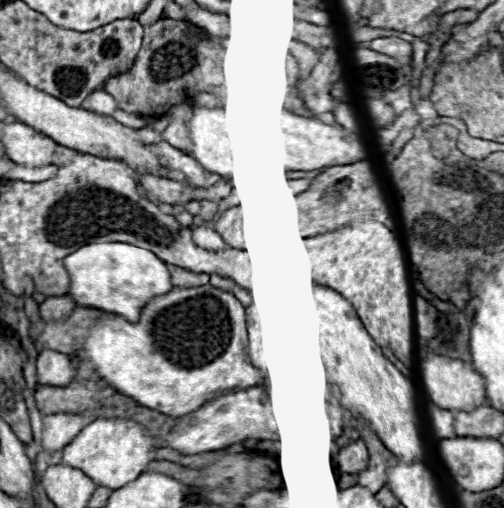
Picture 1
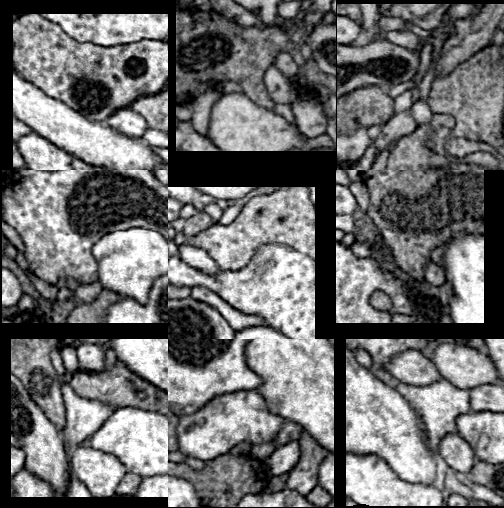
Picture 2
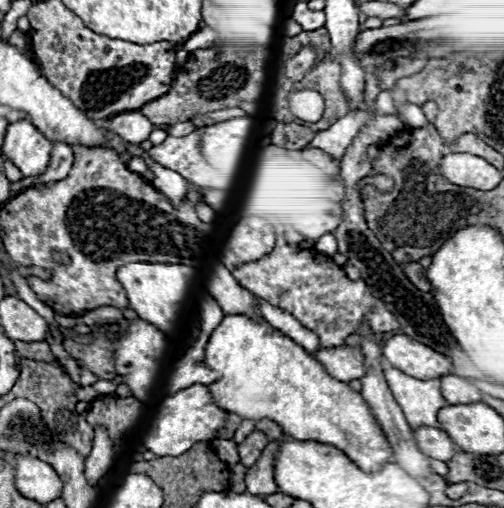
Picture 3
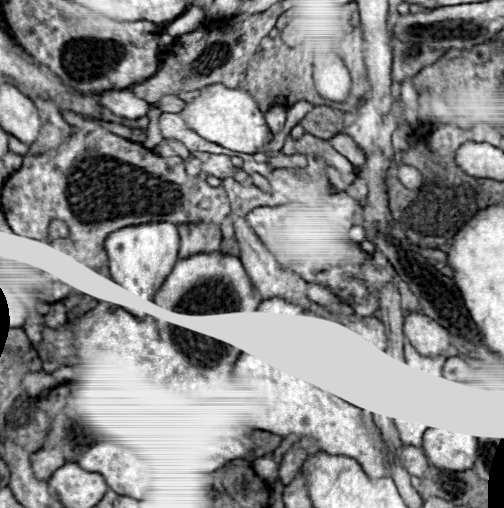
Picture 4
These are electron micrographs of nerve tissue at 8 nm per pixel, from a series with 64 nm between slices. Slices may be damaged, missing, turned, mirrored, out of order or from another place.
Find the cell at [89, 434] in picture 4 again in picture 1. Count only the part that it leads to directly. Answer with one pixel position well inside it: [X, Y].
[90, 392]

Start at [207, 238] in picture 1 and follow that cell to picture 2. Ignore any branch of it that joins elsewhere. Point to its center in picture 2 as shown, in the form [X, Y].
[190, 254]

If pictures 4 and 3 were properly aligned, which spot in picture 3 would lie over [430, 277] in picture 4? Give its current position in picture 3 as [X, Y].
[404, 292]

